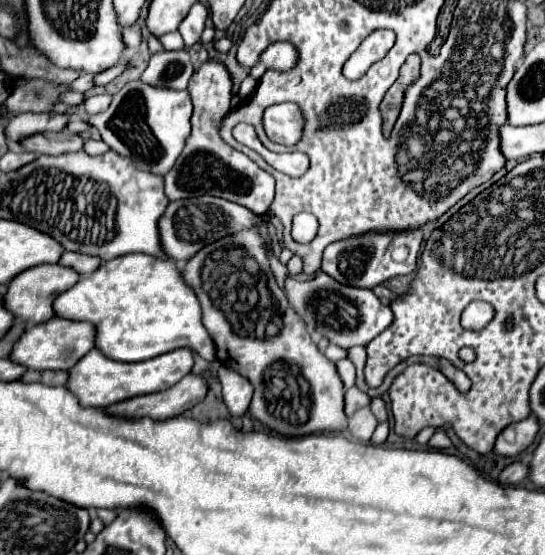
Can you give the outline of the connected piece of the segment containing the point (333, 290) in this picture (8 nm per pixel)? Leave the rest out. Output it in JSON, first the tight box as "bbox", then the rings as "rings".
{"bbox":[285,272,393,350],"rings":[[[317,272],[317,276],[307,282],[299,282],[287,276],[285,292],[293,310],[311,330],[321,332],[331,344],[345,350],[353,346],[367,346],[377,334],[381,334],[393,322],[391,308],[383,306],[371,290],[339,284],[325,272]]]}

